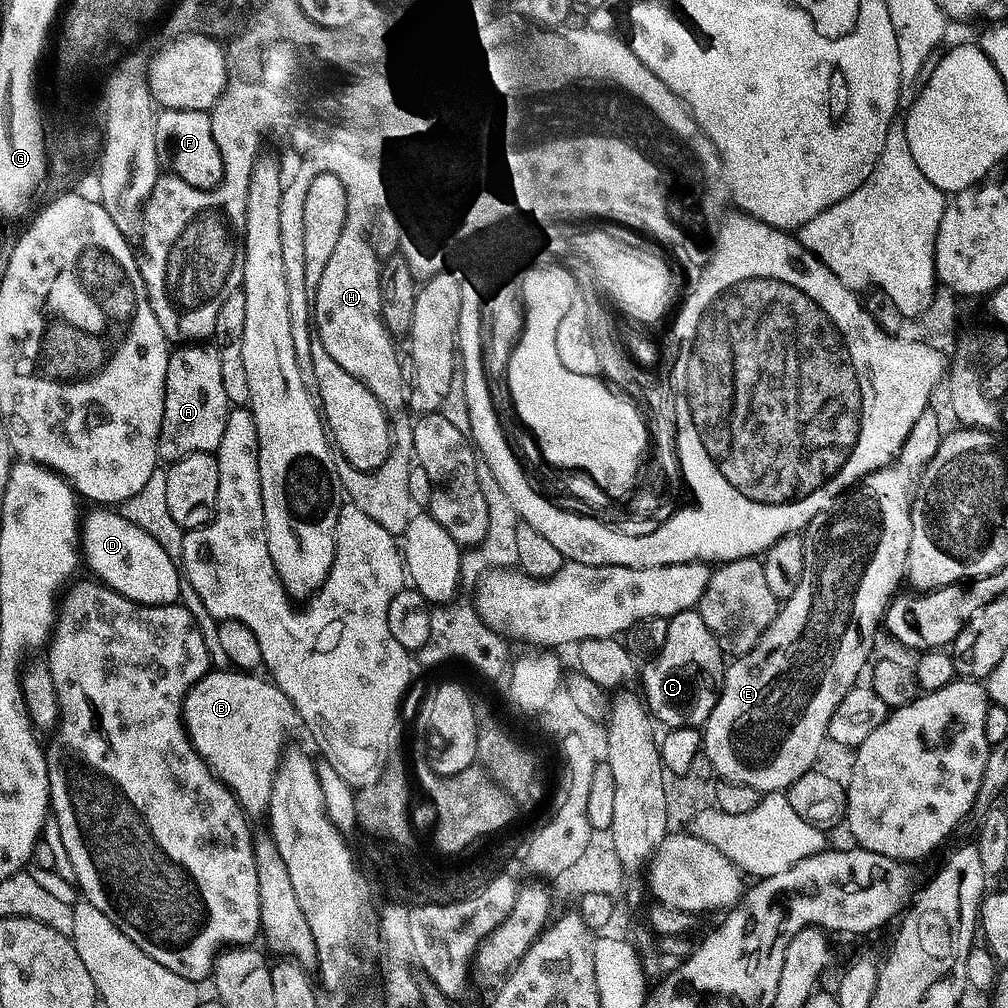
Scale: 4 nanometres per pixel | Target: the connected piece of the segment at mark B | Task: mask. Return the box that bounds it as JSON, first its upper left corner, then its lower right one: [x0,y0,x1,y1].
[184,670,302,790]

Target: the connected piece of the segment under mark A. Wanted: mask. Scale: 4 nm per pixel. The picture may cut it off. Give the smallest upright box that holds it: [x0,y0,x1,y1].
[160,344,234,462]

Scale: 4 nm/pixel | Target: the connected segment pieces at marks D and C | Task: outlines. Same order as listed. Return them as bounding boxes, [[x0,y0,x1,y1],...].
[[82,510,181,607],[642,611,726,729]]

